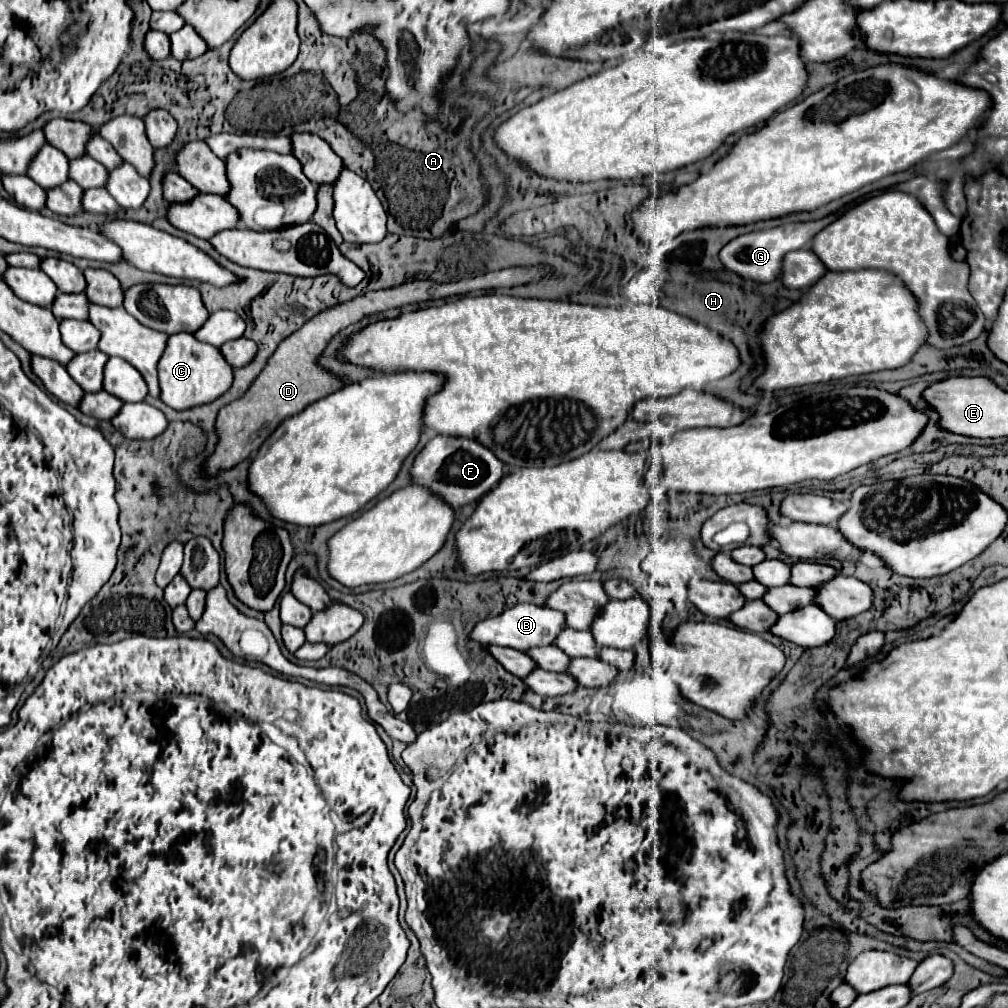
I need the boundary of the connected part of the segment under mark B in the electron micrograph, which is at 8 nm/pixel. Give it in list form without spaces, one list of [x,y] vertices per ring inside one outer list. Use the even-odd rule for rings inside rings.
[[[521,603],[521,605],[515,605],[507,611],[503,611],[501,615],[497,615],[493,619],[485,619],[485,621],[477,623],[475,629],[471,631],[471,639],[479,641],[483,645],[501,645],[501,647],[513,647],[519,651],[527,651],[533,647],[551,645],[557,639],[557,633],[561,633],[561,629],[565,629],[565,627],[567,627],[565,613],[561,613],[557,609],[549,609],[549,607]]]

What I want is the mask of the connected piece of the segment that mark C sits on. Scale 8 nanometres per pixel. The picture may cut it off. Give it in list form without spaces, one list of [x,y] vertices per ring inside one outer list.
[[[175,333],[169,337],[167,349],[159,361],[159,387],[165,405],[177,411],[205,405],[227,393],[229,385],[233,385],[233,367],[227,365],[217,347],[201,343],[189,333]]]

